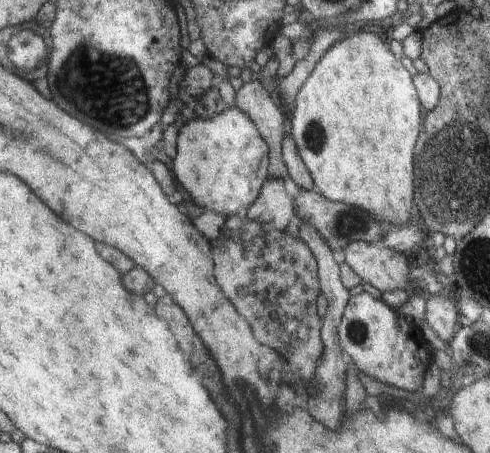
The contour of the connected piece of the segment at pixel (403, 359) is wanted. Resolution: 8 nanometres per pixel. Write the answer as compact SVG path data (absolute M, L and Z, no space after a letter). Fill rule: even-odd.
M366 291L350 293L339 324L339 341L364 374L390 386L410 390L410 394L422 390L424 371L435 361L435 348L425 339L421 328Z

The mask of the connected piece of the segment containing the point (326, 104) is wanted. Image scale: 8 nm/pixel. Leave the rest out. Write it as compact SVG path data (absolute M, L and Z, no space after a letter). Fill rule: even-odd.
M362 32L328 50L296 96L292 126L291 137L318 186L316 190L322 190L330 200L358 206L394 228L408 226L412 216L414 146L422 130L422 110L410 74L376 34Z

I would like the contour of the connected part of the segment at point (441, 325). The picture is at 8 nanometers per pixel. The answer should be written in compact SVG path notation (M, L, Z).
M445 295L431 296L425 301L424 320L444 342L450 344L456 330L456 308Z

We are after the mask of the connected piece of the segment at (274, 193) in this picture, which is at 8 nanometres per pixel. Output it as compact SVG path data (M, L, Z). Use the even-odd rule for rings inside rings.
M282 179L265 182L257 202L247 210L247 217L257 223L273 223L279 231L284 231L292 220L292 198L286 194Z

